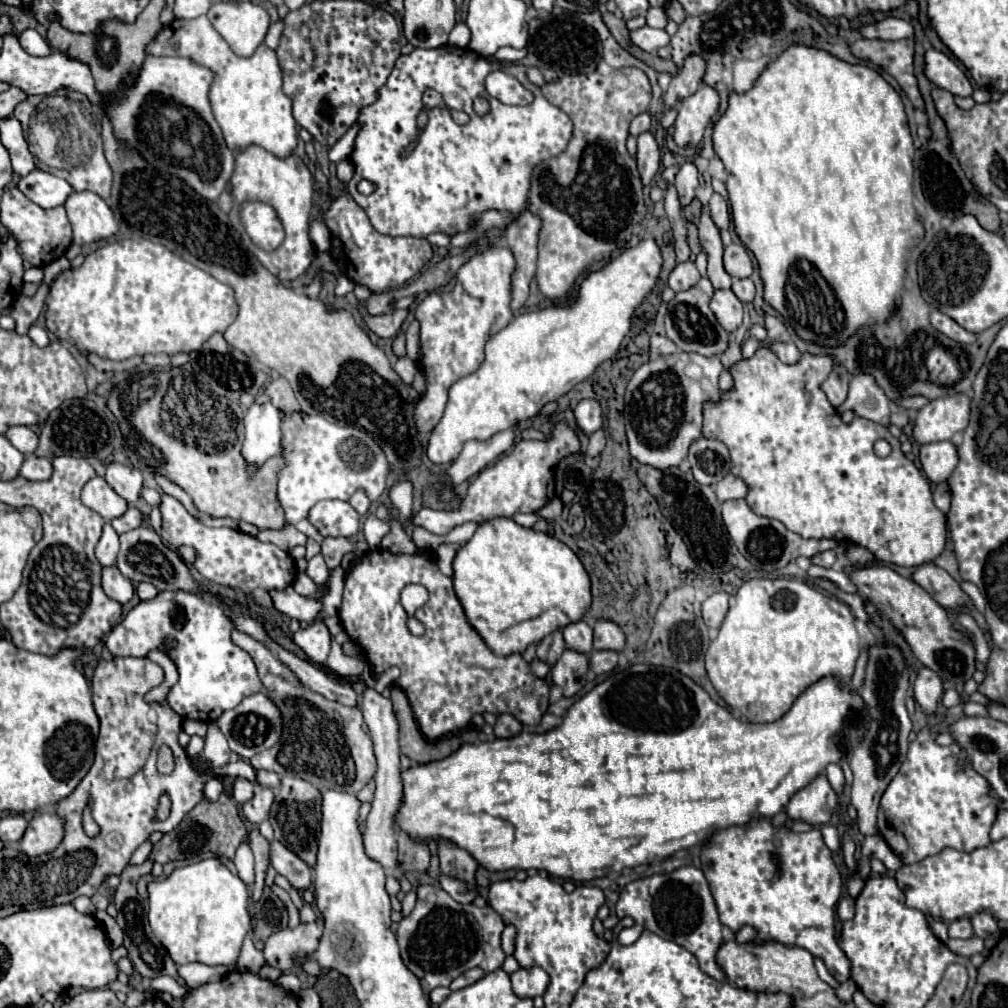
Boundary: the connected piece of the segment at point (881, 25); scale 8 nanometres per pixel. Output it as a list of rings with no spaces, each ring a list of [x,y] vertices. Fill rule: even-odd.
[[[885,18],[877,24],[863,26],[861,34],[865,38],[877,38],[877,40],[903,40],[913,36],[913,26],[901,18]]]

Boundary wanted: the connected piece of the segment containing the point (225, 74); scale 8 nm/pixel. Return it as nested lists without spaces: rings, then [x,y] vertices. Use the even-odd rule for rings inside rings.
[[[197,16],[193,20],[173,20],[171,26],[163,26],[145,52],[151,56],[185,56],[215,74],[209,88],[209,102],[225,144],[231,150],[241,152],[249,144],[257,144],[277,158],[287,158],[297,148],[297,122],[291,114],[291,100],[281,90],[283,80],[277,56],[265,44],[255,50],[253,58],[239,58],[211,26],[209,18]]]

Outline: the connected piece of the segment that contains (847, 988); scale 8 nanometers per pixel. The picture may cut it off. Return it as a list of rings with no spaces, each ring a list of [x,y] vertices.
[[[849,978],[849,980],[845,980],[845,982],[837,988],[837,996],[847,1002],[847,1000],[851,1000],[851,996],[855,994],[855,990],[857,990],[857,984]]]

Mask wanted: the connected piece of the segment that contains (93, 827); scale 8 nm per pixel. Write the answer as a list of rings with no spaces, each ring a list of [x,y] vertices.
[[[88,804],[83,813],[83,827],[89,837],[95,837],[99,833],[99,827],[91,815],[91,805]]]

